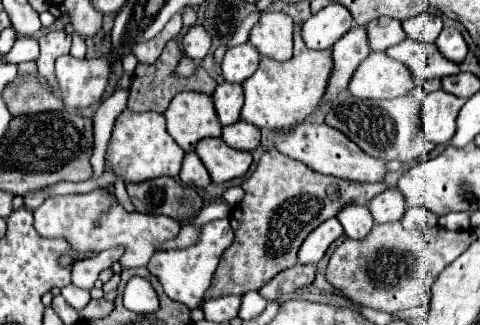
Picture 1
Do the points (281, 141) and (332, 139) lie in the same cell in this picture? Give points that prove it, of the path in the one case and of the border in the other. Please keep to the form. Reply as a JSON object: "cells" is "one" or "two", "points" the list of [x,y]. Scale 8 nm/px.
{"cells":"one","points":[[306,156]]}

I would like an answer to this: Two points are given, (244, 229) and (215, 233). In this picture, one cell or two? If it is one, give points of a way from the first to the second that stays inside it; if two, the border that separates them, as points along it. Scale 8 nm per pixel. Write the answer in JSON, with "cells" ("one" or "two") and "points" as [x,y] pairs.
{"cells":"two","points":[[204,301],[205,291],[211,286],[215,271],[221,260],[221,255],[223,255],[227,247],[231,246],[234,239],[230,218]]}

